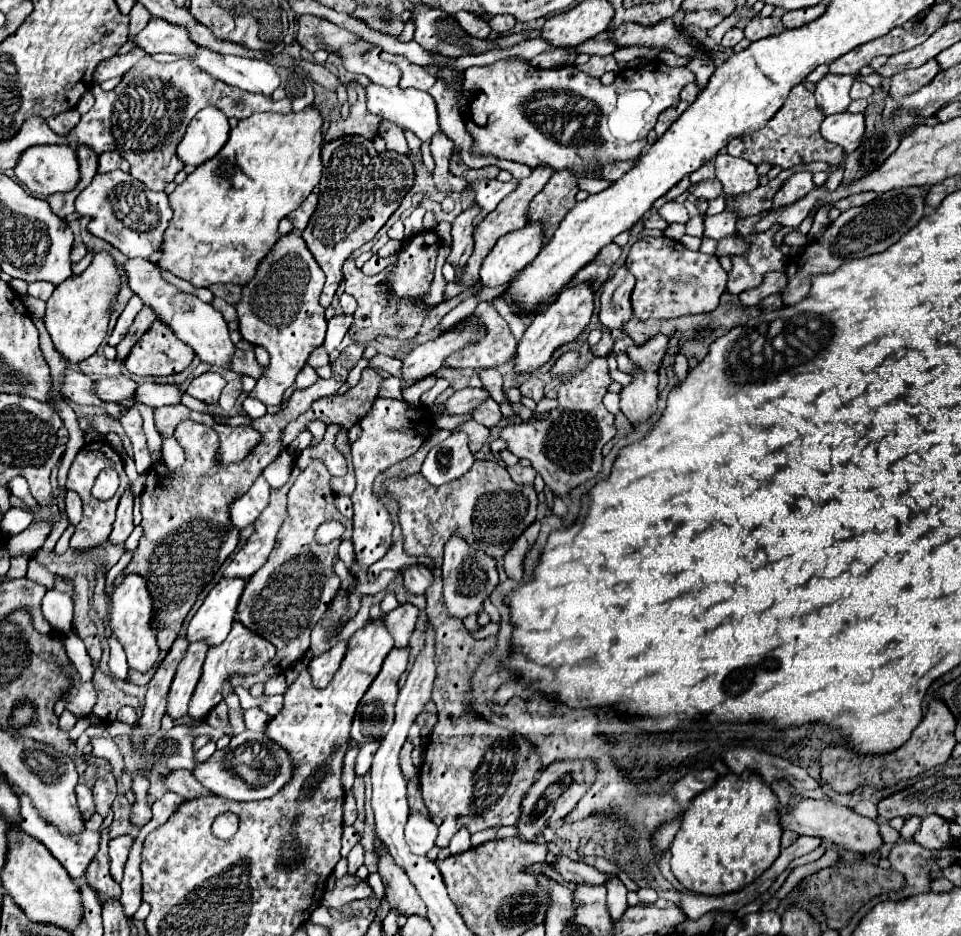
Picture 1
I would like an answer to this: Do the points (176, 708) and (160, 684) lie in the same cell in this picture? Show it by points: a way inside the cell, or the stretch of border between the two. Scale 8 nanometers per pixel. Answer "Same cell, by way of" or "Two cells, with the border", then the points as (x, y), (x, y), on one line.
Two cells, with the border (165, 713), (167, 695), (170, 691), (176, 668), (184, 657), (189, 643)

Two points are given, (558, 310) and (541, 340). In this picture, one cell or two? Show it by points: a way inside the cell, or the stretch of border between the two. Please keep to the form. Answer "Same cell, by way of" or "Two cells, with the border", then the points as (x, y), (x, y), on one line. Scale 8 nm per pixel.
Same cell, by way of (555, 323)

